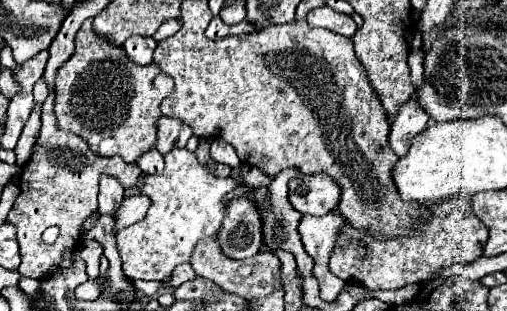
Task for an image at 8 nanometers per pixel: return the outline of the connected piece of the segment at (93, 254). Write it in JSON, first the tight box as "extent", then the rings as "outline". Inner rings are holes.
{"extent":[81,241,101,279],"outline":[[[87,241],[81,245],[81,257],[87,263],[87,275],[89,279],[95,279],[99,275],[99,257],[101,257],[101,245],[95,241]]]}

